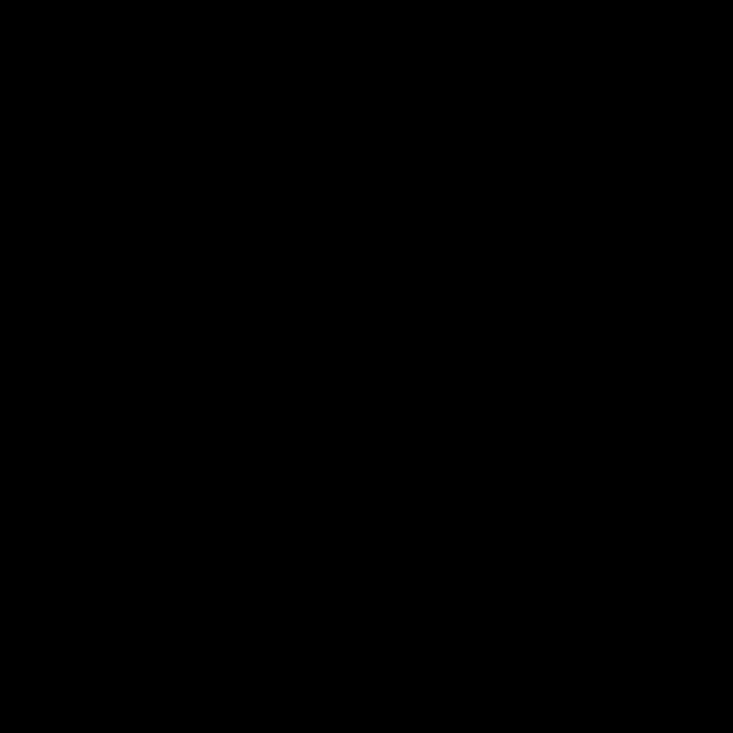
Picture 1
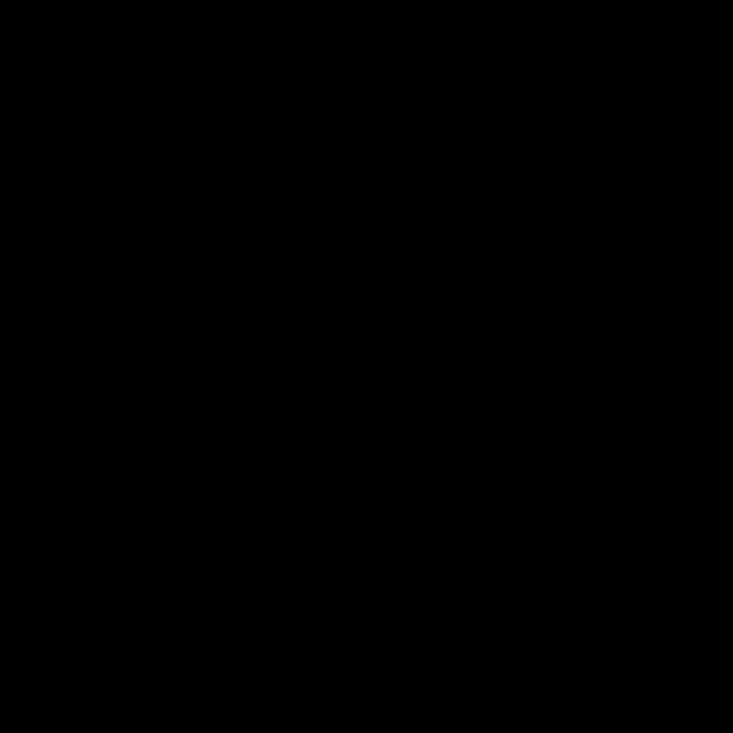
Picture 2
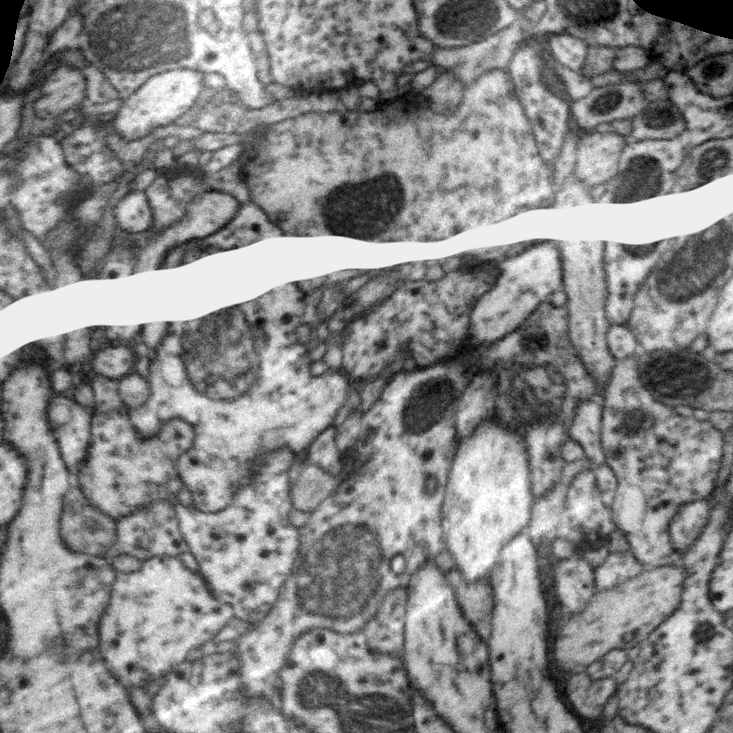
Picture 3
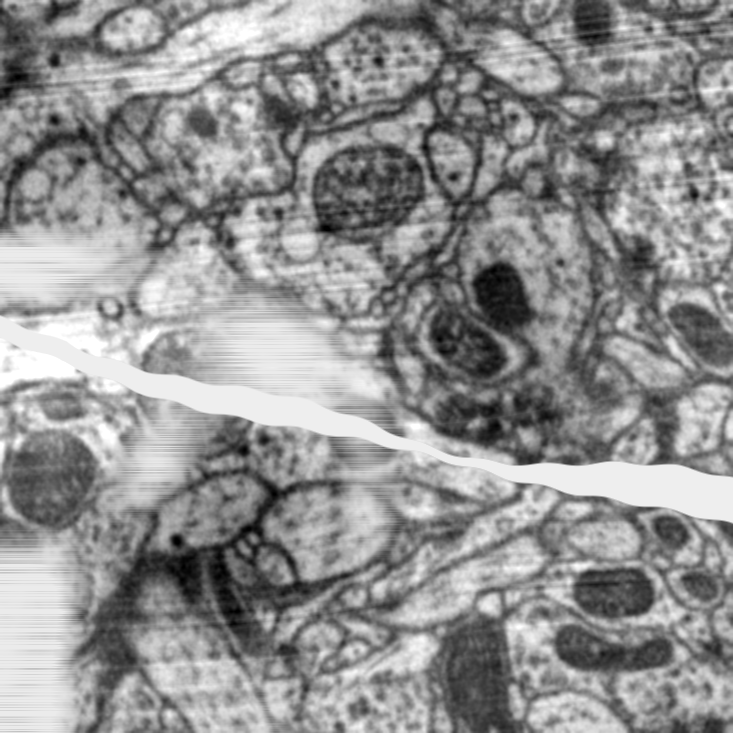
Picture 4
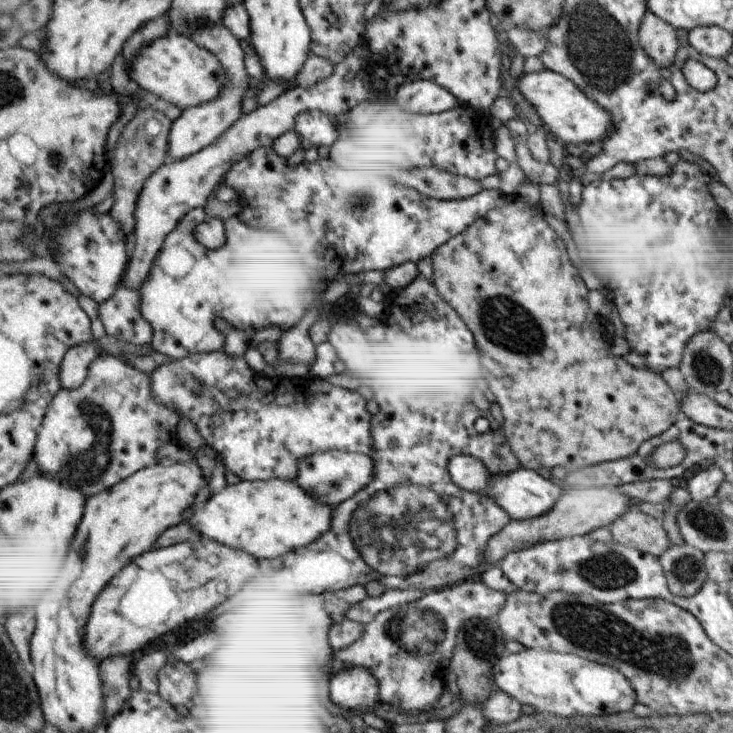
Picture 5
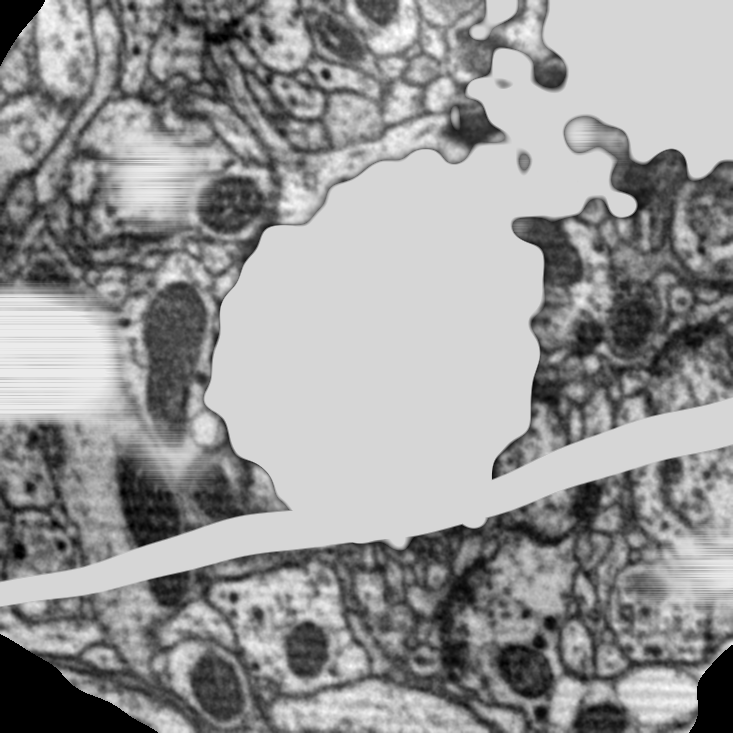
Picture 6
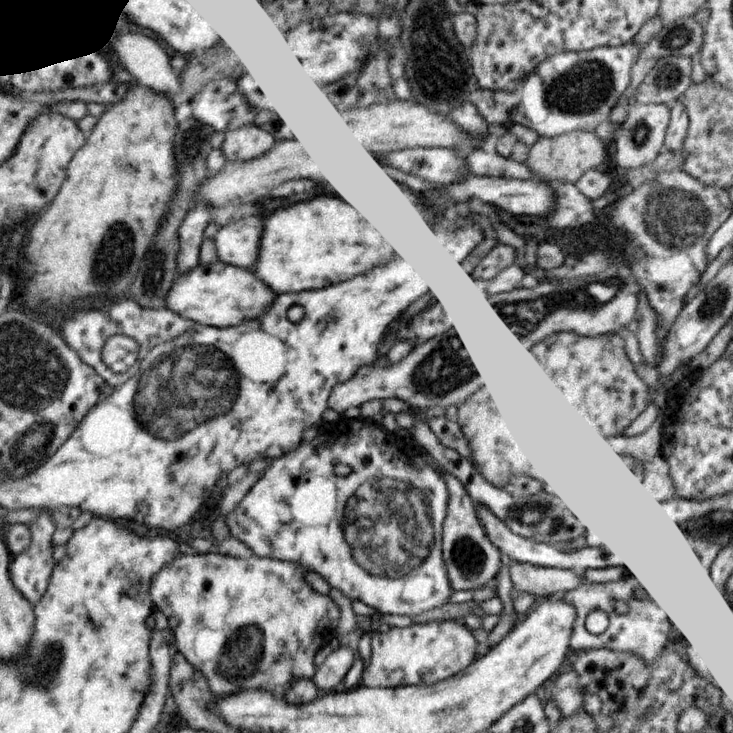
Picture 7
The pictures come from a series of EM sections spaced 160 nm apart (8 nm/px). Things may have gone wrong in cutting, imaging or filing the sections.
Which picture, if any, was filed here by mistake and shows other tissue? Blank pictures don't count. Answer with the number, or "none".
none

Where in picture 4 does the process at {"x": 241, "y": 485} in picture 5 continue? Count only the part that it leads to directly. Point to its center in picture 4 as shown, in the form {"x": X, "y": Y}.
{"x": 331, "y": 533}

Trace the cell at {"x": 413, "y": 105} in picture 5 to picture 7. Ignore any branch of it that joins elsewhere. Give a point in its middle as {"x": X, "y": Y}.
{"x": 378, "y": 534}

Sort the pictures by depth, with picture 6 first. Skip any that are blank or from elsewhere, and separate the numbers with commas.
6, 7, 4, 3, 5

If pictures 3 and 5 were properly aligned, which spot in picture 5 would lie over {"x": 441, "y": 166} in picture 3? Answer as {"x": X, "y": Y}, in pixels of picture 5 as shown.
{"x": 564, "y": 382}

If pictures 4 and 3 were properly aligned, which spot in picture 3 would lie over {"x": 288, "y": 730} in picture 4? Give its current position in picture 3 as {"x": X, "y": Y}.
{"x": 657, "y": 556}

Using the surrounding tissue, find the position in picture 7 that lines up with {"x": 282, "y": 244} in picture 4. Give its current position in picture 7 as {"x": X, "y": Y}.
{"x": 294, "y": 501}

